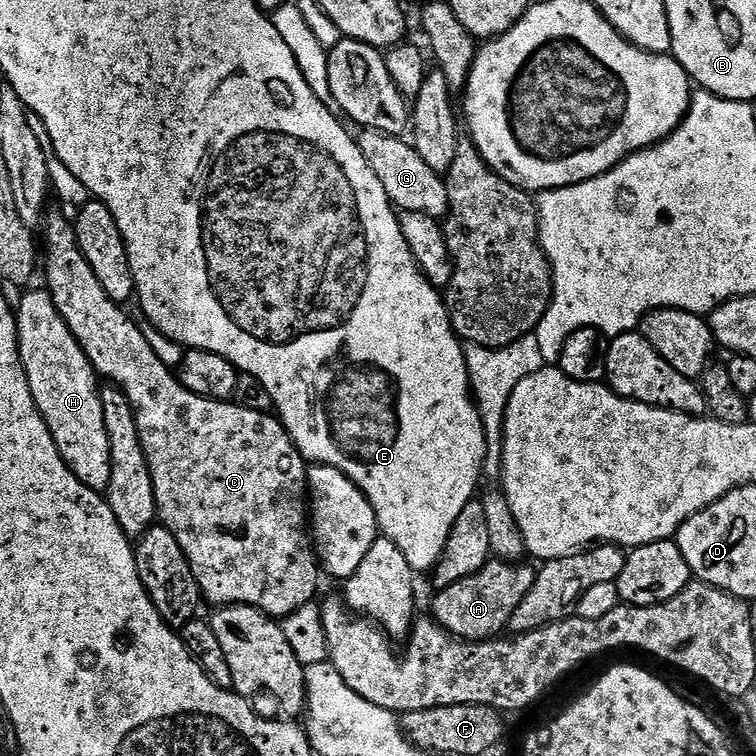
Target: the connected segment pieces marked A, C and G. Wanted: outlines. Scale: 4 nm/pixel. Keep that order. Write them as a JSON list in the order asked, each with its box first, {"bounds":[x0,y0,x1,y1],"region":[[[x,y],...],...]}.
[{"bounds":[431,558,537,640],"region":[[[492,558],[474,574],[439,589],[432,600],[431,619],[459,640],[491,640],[503,633],[514,610],[536,580],[537,569],[524,563]]]},{"bounds":[42,211,321,618],"region":[[[49,211],[43,217],[43,228],[42,272],[44,268],[45,274],[48,275],[46,291],[52,295],[52,301],[58,310],[58,314],[62,314],[62,318],[66,322],[70,334],[74,334],[74,338],[78,342],[78,346],[82,346],[82,350],[86,354],[88,361],[91,362],[97,377],[104,379],[105,376],[108,382],[111,382],[124,393],[124,396],[128,400],[128,405],[132,407],[132,413],[136,419],[138,438],[140,439],[140,445],[142,446],[144,457],[150,470],[152,489],[154,490],[154,498],[156,499],[156,515],[163,528],[170,530],[170,534],[174,534],[178,546],[182,546],[182,554],[186,554],[188,565],[196,579],[199,595],[203,599],[205,596],[212,603],[212,606],[249,604],[251,608],[256,608],[258,611],[264,613],[265,616],[271,616],[273,618],[283,618],[291,612],[298,611],[304,604],[313,603],[314,597],[312,595],[316,592],[316,583],[319,582],[321,573],[318,571],[316,550],[313,541],[310,539],[308,529],[310,512],[306,507],[306,497],[308,496],[309,465],[306,463],[304,455],[297,450],[296,444],[288,437],[288,432],[284,429],[284,425],[280,423],[275,415],[269,414],[267,416],[266,413],[259,412],[256,408],[243,408],[242,405],[236,404],[237,402],[212,400],[208,396],[199,396],[182,387],[179,379],[174,375],[173,369],[169,365],[164,364],[154,354],[154,350],[146,342],[146,338],[140,330],[140,324],[137,321],[132,321],[120,309],[123,307],[117,301],[111,300],[106,294],[106,290],[102,290],[102,282],[98,282],[98,278],[94,278],[94,270],[90,270],[90,266],[78,246],[78,238],[76,237],[76,229],[73,221],[69,217],[67,220],[60,212],[51,213]]]},{"bounds":[356,129,449,220],"region":[[[361,129],[356,137],[367,165],[382,183],[383,192],[393,207],[399,211],[424,213],[439,220],[449,213],[449,196],[443,177],[420,158],[409,141],[372,129]]]}]

